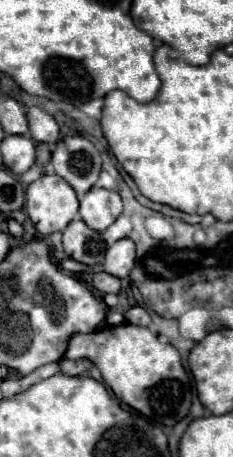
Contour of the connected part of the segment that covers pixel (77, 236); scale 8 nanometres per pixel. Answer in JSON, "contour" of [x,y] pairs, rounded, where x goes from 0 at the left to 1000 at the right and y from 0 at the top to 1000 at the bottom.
{"contour":[[[313,481],[270,503],[270,543],[313,569],[399,582],[442,573],[459,538],[416,503],[382,499],[356,481]]]}

